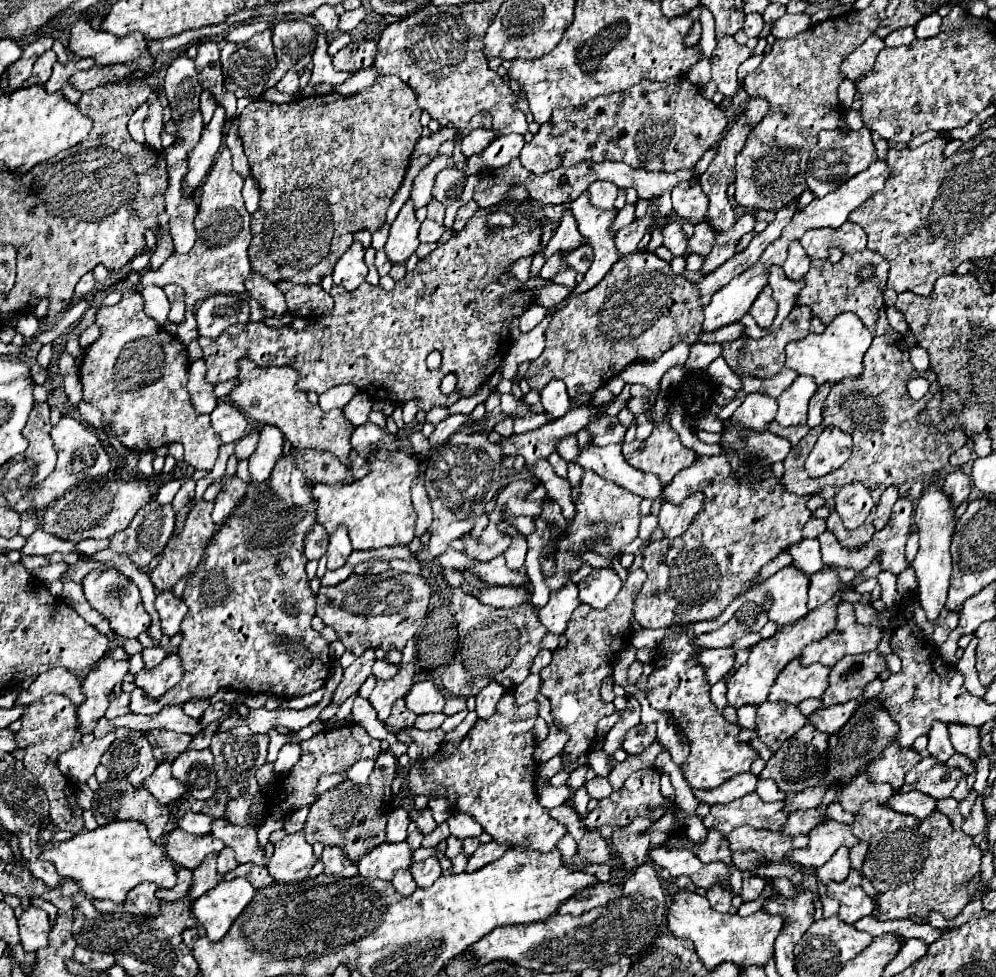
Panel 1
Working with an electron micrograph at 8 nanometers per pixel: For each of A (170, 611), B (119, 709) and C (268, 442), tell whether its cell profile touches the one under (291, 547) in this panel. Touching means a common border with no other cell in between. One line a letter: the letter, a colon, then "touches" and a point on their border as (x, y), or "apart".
A: touches (185, 615)
B: touches (128, 703)
C: touches (269, 475)

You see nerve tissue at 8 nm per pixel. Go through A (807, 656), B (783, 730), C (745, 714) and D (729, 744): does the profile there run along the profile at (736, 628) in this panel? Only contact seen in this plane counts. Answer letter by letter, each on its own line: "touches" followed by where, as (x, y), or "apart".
A: apart
B: apart
C: apart
D: touches (697, 642)

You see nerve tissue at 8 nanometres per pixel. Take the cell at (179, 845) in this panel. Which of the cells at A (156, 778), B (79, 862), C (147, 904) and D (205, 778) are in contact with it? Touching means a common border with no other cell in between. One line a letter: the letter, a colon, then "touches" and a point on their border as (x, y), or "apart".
A: apart
B: touches (169, 857)
C: apart
D: apart

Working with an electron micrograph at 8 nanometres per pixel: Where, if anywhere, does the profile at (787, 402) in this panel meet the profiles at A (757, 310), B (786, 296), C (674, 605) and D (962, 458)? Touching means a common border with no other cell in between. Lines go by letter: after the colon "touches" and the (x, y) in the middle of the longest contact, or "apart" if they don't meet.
A: apart
B: apart
C: touches (776, 410)
D: apart

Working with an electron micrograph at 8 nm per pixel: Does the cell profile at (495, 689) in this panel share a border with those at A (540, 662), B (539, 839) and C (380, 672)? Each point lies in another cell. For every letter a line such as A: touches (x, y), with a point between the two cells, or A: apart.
A: apart
B: touches (494, 710)
C: apart

